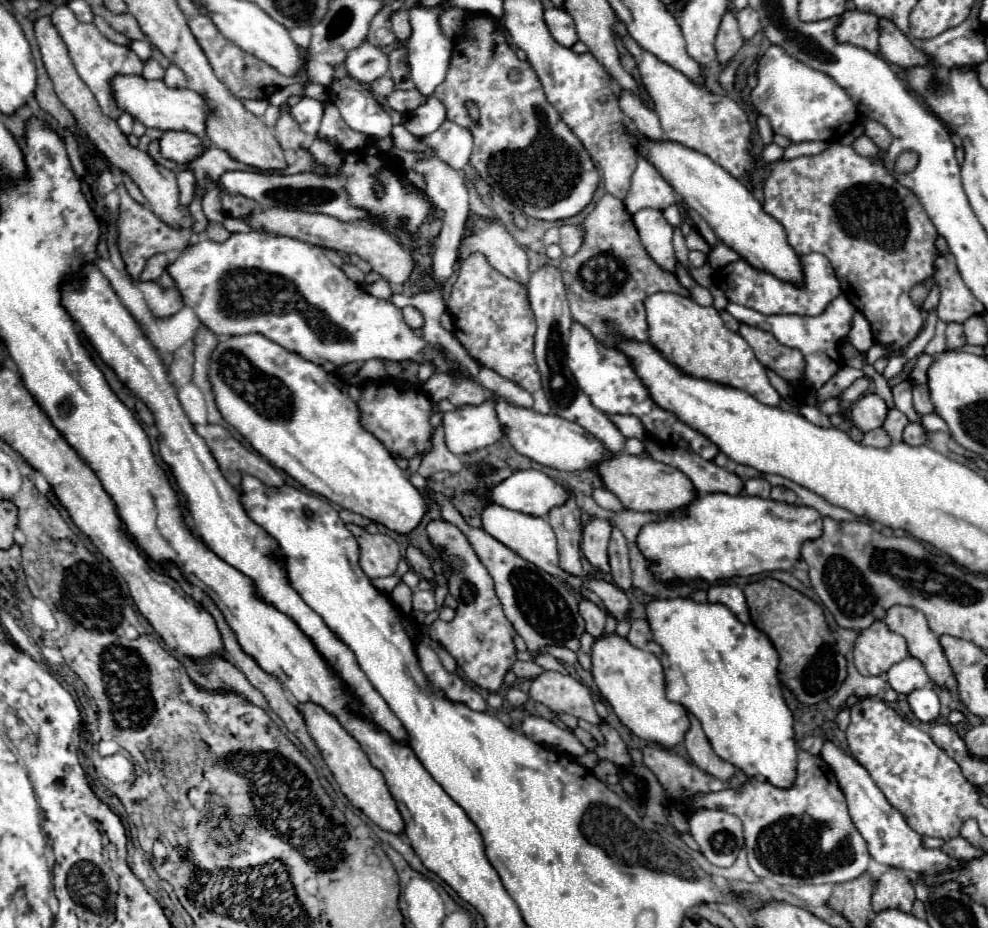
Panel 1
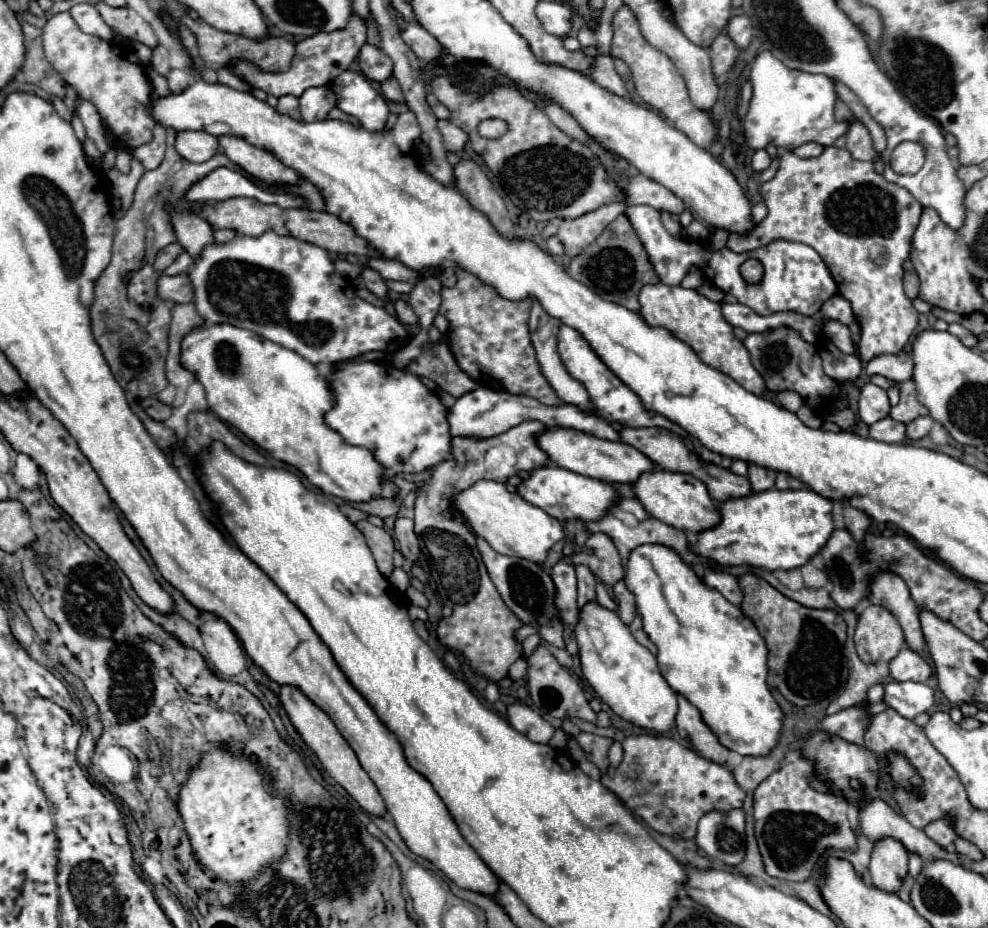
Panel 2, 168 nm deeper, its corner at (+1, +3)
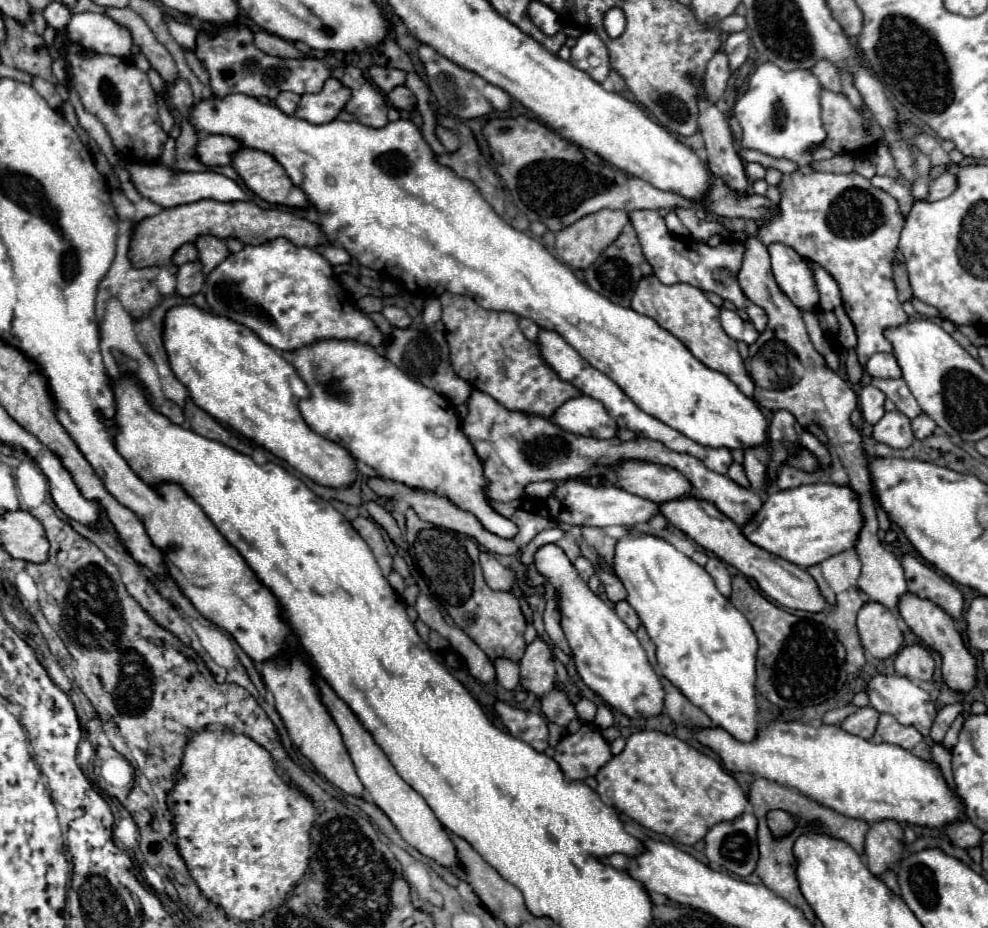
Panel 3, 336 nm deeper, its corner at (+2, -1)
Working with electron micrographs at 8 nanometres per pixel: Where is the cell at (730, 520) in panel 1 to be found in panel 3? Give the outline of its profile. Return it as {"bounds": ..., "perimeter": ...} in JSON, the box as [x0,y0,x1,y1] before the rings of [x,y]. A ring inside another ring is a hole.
{"bounds":[743,483,863,567],"perimeter":[[[813,483],[789,491],[771,491],[759,513],[743,527],[745,537],[799,567],[811,567],[827,557],[853,549],[863,527],[859,495],[849,485]]]}

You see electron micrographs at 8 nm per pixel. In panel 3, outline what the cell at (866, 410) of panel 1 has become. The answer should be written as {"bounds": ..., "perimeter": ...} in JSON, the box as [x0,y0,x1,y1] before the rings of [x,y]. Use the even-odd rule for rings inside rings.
{"bounds":[859,385,885,425],"perimeter":[[[867,385],[867,387],[863,387],[859,399],[861,399],[861,413],[863,413],[865,421],[875,425],[885,415],[885,409],[883,409],[885,393],[873,385]]]}

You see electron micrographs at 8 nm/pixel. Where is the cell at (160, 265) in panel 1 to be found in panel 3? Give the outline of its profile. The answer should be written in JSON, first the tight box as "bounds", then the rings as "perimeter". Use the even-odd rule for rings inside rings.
{"bounds":[173,243,199,265],"perimeter":[[[187,243],[187,245],[183,245],[183,247],[177,249],[177,253],[175,253],[175,257],[173,257],[173,263],[175,263],[175,265],[185,265],[185,263],[189,263],[189,261],[195,261],[197,257],[199,257],[197,247],[195,247],[193,243]]]}

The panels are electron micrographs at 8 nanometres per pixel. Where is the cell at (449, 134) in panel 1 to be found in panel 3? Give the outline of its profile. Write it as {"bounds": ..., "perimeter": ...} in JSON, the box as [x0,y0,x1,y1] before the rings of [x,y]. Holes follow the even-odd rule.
{"bounds":[435,125,459,151],"perimeter":[[[437,125],[435,133],[437,133],[441,145],[443,145],[447,151],[455,151],[455,149],[459,149],[459,137],[457,137],[451,129],[445,129],[443,125]]]}

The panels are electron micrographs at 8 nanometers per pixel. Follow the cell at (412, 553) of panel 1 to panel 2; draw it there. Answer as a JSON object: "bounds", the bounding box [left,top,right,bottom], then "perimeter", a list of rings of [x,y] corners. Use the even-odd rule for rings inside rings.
{"bounds":[394,517,420,561],"perimeter":[[[408,517],[396,519],[394,537],[400,543],[402,555],[406,559],[410,559],[410,561],[418,561],[418,557],[420,557],[420,543],[418,543],[418,537],[414,533],[414,521],[408,519]]]}

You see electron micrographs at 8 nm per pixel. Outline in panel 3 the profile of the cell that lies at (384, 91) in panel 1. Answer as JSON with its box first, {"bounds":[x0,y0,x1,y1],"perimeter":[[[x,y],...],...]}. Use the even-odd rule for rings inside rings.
{"bounds":[389,85,415,111],"perimeter":[[[401,85],[401,87],[395,87],[389,95],[389,101],[391,101],[391,105],[393,107],[397,107],[399,111],[403,109],[403,111],[413,111],[415,109],[415,95],[405,87],[405,85]]]}

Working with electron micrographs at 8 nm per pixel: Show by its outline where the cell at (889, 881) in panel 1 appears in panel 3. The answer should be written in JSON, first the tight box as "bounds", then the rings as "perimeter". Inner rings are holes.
{"bounds":[865,819,903,875],"perimeter":[[[885,819],[877,821],[867,831],[865,841],[867,867],[873,875],[883,875],[887,865],[899,861],[903,855],[903,829],[897,821]]]}

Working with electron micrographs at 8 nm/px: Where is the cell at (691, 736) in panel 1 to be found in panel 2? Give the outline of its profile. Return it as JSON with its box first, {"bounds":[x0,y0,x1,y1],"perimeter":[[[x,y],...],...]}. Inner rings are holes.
{"bounds":[676,695,728,765],"perimeter":[[[678,695],[678,717],[676,717],[676,727],[680,737],[686,737],[686,741],[690,741],[690,745],[708,761],[714,761],[718,765],[724,765],[728,759],[728,749],[724,749],[720,745],[720,741],[716,739],[716,735],[708,729],[708,725],[704,725],[700,711],[686,701],[684,697]]]}

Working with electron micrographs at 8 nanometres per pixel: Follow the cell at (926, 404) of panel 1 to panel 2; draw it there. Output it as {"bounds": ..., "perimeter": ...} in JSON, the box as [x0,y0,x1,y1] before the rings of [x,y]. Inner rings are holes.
{"bounds":[890,381,928,423],"perimeter":[[[904,381],[900,383],[900,403],[896,407],[890,409],[890,417],[898,423],[910,423],[912,419],[916,417],[922,417],[922,415],[928,415],[928,409],[918,401],[916,397],[916,385],[914,381]]]}

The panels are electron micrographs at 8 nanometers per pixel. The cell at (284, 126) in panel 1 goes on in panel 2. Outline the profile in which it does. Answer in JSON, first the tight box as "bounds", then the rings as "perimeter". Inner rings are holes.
{"bounds":[276,95,300,121],"perimeter":[[[284,95],[278,99],[278,105],[276,105],[276,111],[280,115],[288,115],[296,121],[300,121],[300,111],[298,111],[298,99],[294,95]]]}

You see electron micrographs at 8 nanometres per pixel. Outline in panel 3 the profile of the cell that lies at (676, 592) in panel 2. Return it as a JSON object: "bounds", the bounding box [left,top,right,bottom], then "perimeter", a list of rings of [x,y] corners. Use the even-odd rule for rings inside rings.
{"bounds":[613,535,759,741],"perimeter":[[[625,535],[617,539],[613,569],[627,589],[627,603],[637,611],[643,627],[657,645],[657,665],[661,675],[667,677],[693,705],[699,705],[699,709],[711,717],[713,725],[729,731],[739,741],[753,741],[759,729],[755,701],[757,639],[745,615],[715,589],[711,575],[701,565],[661,537]]]}

